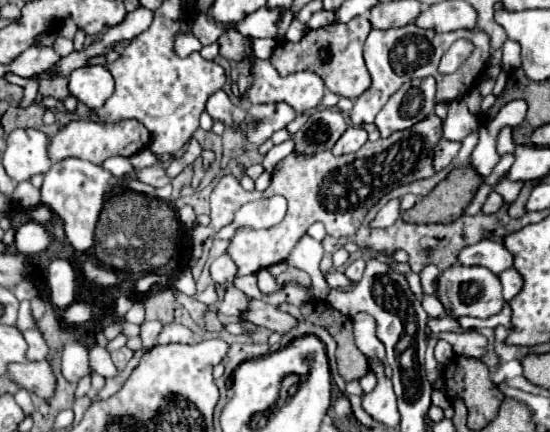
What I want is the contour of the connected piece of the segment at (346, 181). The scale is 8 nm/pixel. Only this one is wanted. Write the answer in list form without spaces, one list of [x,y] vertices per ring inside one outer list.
[[[429,115],[417,125],[397,131],[387,139],[377,139],[375,143],[367,141],[357,153],[335,157],[331,151],[323,151],[317,155],[291,153],[273,169],[271,185],[265,191],[245,191],[233,175],[225,175],[215,191],[211,193],[211,217],[221,223],[229,223],[233,213],[249,203],[263,197],[281,195],[287,199],[287,215],[281,223],[271,229],[241,229],[231,239],[229,255],[237,263],[237,275],[257,273],[263,267],[285,261],[297,241],[305,235],[311,223],[321,221],[331,237],[351,237],[357,227],[363,223],[367,211],[389,191],[395,187],[429,179],[435,175],[433,157],[435,147],[441,141],[441,119],[437,115]]]

